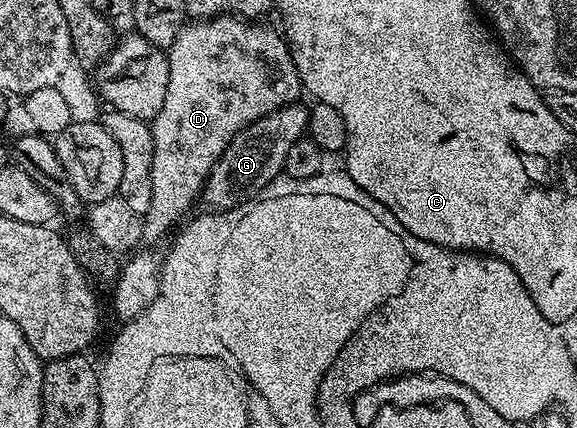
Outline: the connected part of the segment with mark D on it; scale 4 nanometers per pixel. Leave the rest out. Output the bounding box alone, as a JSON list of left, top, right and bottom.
[143,16,301,239]

